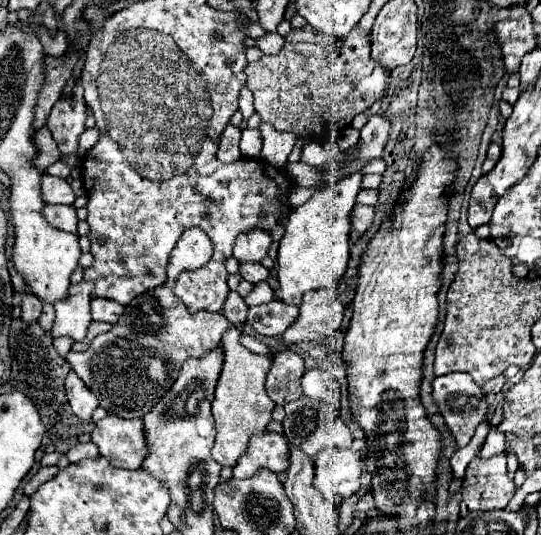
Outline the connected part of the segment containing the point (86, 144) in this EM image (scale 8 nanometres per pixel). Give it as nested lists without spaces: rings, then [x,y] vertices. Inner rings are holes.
[[[95,128],[87,129],[79,138],[78,153],[84,154],[89,151],[98,141],[99,131]]]

